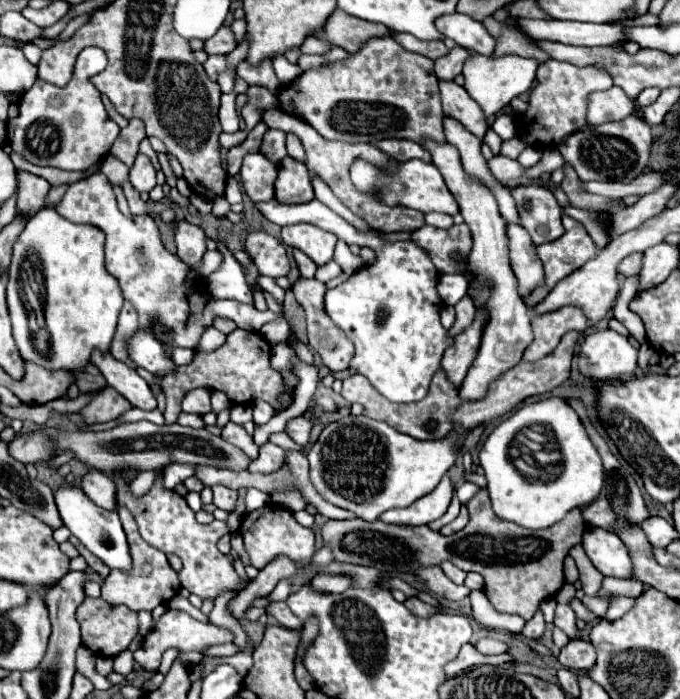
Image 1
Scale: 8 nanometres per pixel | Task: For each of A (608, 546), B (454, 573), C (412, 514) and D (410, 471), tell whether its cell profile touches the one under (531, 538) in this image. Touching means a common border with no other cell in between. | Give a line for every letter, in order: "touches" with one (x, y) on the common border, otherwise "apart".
A: touches (582, 534)
B: touches (454, 565)
C: touches (401, 523)
D: touches (366, 520)

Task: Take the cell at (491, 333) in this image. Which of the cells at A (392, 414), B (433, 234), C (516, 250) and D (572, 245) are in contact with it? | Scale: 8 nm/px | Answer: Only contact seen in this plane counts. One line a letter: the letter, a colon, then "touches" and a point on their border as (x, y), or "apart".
A: touches (487, 387)
B: touches (470, 237)
C: touches (510, 264)
D: touches (525, 303)

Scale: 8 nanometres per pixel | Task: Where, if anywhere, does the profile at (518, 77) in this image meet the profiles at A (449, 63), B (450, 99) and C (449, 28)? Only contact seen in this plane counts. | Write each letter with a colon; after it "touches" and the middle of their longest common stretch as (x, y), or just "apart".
A: touches (464, 62)
B: touches (475, 101)
C: touches (482, 54)

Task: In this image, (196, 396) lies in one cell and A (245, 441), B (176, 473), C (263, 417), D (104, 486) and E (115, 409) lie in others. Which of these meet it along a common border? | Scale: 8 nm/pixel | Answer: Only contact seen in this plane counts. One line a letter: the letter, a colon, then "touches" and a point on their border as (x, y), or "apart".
A: apart
B: apart
C: apart
D: apart
E: apart

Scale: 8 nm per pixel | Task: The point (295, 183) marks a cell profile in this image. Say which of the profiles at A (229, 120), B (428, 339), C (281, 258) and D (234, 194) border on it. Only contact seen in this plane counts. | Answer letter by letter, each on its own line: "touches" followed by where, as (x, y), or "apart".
A: apart
B: touches (293, 203)
C: apart
D: apart

